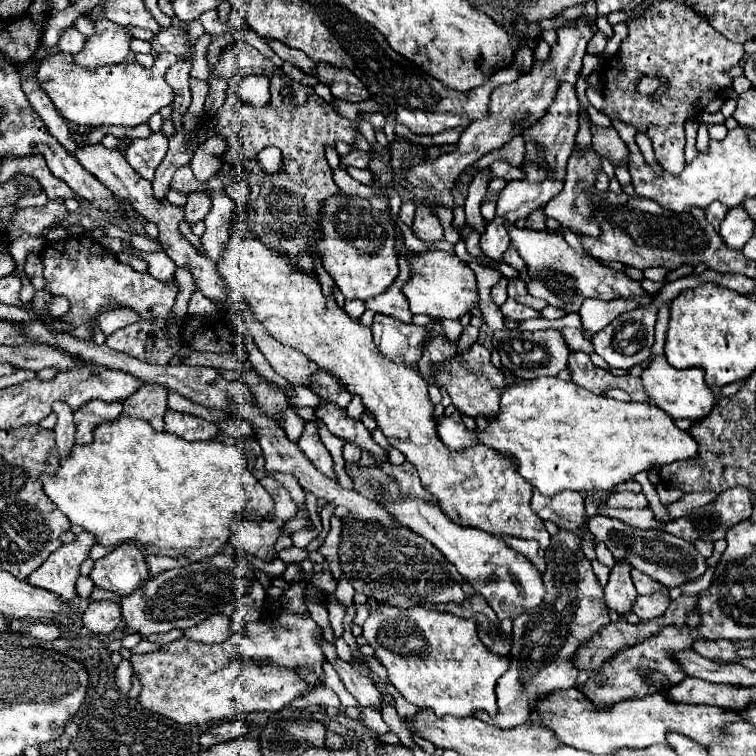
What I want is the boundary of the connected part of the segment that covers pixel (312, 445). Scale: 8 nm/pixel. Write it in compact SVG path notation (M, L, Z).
M313 421L305 423L305 431L303 431L301 439L299 439L299 447L303 449L303 453L307 455L307 459L315 465L315 469L319 473L323 473L329 479L337 481L337 473L333 469L333 457L325 449L323 441L319 439L319 431L317 431L317 425Z

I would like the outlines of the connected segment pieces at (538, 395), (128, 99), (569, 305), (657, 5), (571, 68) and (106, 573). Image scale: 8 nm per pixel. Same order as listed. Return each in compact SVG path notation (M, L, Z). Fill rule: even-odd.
M511 377L511 387L501 395L501 413L489 427L479 433L467 433L461 421L461 413L455 411L449 417L441 417L437 423L437 433L441 441L459 451L463 447L485 443L489 447L501 447L501 453L513 455L519 461L519 475L527 479L535 491L543 495L555 495L559 491L607 491L617 483L633 479L641 471L649 471L653 465L669 465L675 461L685 461L697 457L697 443L693 435L679 429L675 421L653 403L633 403L617 401L599 393L591 393L571 381L561 381L559 377L539 377L539 379L519 379Z
M57 51L47 55L37 71L41 89L49 95L57 111L77 125L99 127L99 125L123 125L135 127L145 123L153 113L173 103L173 89L165 81L165 71L177 63L177 57L163 53L155 57L151 69L139 63L119 63L107 67L79 67L71 53Z
M509 225L507 231L511 237L511 243L517 247L519 255L527 263L527 273L533 279L527 287L529 293L533 297L545 299L549 305L555 305L573 313L573 311L579 311L585 299L603 299L603 301L635 299L637 307L649 307L649 303L653 303L653 295L647 293L639 281L629 279L625 273L615 271L597 259L575 253L561 235L531 231L531 229L517 229L515 225Z
M653 1L649 9L639 17L627 23L629 35L621 43L617 55L605 63L603 67L603 109L601 113L609 119L621 119L629 125L633 125L637 131L645 133L653 141L653 151L657 163L671 175L679 175L685 167L683 163L683 145L685 145L685 121L697 117L709 101L713 101L717 95L721 95L729 85L731 79L727 75L727 69L731 69L735 63L743 57L743 45L731 43L729 39L723 39L703 17L695 15L689 7L675 1ZM641 77L657 77L665 79L669 83L667 91L661 93L659 99L653 99L653 95L643 95L637 91L637 83Z
M587 1L585 11L579 19L575 19L575 27L571 25L563 25L557 29L557 43L553 45L553 51L549 53L549 57L545 61L533 61L533 67L529 69L529 73L523 73L515 83L511 85L501 85L493 91L491 95L491 103L489 103L489 117L481 119L481 121L473 121L463 133L461 139L457 143L455 151L443 153L437 161L433 163L423 163L417 167L411 167L405 173L407 183L417 185L427 189L429 185L433 185L437 191L449 191L453 181L458 178L471 163L475 163L481 155L493 151L493 149L501 149L505 143L509 143L515 135L521 135L523 129L527 129L531 123L539 121L543 117L543 113L547 111L547 107L551 105L555 91L559 87L561 81L569 81L576 85L581 71L581 61L583 55L587 51L587 43L593 37L593 21L597 19L597 7L595 1ZM517 121L525 121L527 123L523 127L515 127ZM411 179L411 181L409 181Z
M135 543L115 547L111 553L97 559L91 569L91 579L97 587L119 595L131 595L145 583L147 577L149 569L145 557Z

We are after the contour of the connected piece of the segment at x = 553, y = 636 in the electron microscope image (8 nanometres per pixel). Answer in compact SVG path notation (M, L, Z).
M559 531L551 537L551 545L545 551L547 571L543 575L547 595L543 603L531 611L525 611L513 621L511 641L511 665L509 671L499 677L501 699L497 701L497 715L475 711L473 717L483 723L511 729L529 721L535 703L543 697L565 691L575 685L579 671L573 665L575 649L601 631L611 619L609 609L603 603L603 587L599 585L589 559L581 551L581 539L573 533Z

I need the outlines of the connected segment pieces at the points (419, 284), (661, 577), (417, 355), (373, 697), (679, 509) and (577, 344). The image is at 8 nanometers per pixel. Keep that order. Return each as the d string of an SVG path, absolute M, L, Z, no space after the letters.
M437 249L427 251L411 257L411 269L413 275L403 287L403 293L409 299L409 307L415 315L427 315L431 319L461 319L463 315L479 309L477 277L457 255Z
M593 515L589 519L589 529L597 541L603 541L607 545L607 549L613 553L617 561L623 559L625 563L631 563L633 567L637 567L645 575L651 575L655 581L663 583L665 587L679 587L685 581L699 579L707 569L705 557L701 557L701 553L693 547L693 543L683 541L665 531L637 529L619 519L611 519L605 515Z
M375 315L371 331L377 349L387 359L391 359L393 363L407 363L407 365L419 363L427 343L425 329L407 325L387 315Z
M323 641L323 653L327 657L327 661L335 667L335 671L339 673L343 685L347 687L347 691L359 701L361 707L373 707L375 709L375 703L379 703L381 699L381 693L377 691L377 687L373 685L373 681L365 675L361 675L351 663L347 661L341 661L335 653L335 647L329 645L327 641Z
M685 493L679 501L673 501L665 507L667 507L667 513L673 519L677 519L677 517L687 515L691 509L697 509L697 507L703 507L703 505L715 501L715 497L717 497L717 493Z
M563 328L560 331L573 351L584 352L588 355L594 352L591 341L585 339L581 330L577 328Z

